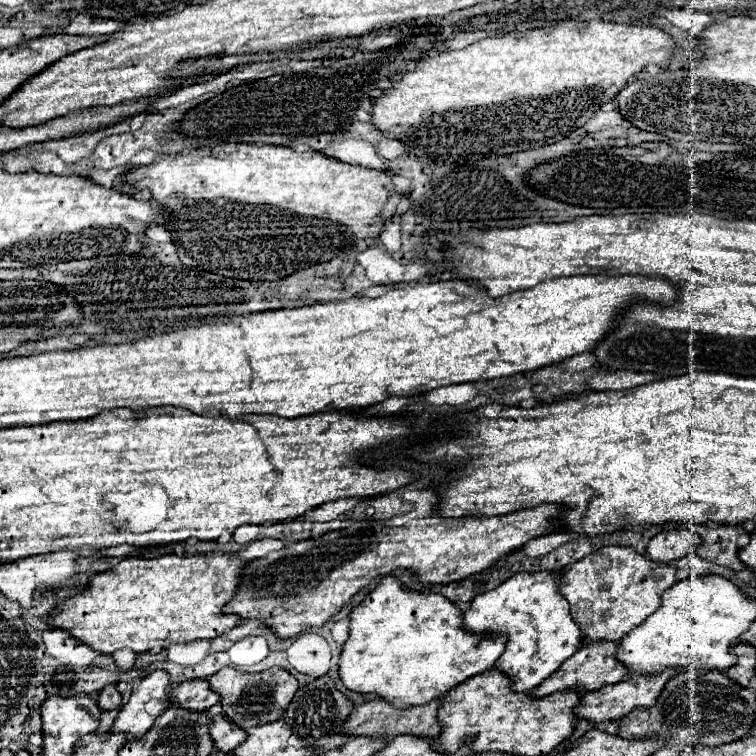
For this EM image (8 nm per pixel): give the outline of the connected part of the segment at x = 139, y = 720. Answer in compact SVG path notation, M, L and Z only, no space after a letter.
M154 670L144 676L132 690L128 702L120 710L112 732L126 732L130 738L138 738L146 734L156 718L170 706L168 700L172 684L168 682L168 674Z

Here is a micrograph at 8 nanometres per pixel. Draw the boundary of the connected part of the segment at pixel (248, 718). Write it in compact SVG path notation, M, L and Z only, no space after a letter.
M278 666L268 668L264 672L254 672L254 674L238 672L234 668L222 668L214 676L210 676L208 682L210 682L210 688L222 696L220 704L224 706L224 714L244 730L256 724L278 720L298 690L298 680L288 670Z

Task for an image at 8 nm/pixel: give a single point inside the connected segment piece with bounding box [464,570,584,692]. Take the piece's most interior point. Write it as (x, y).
(529, 608)

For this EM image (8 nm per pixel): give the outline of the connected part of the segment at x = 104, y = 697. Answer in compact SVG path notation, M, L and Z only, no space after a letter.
M108 684L108 686L100 692L98 706L100 706L102 710L116 710L116 708L122 706L122 694L118 692L116 684Z

